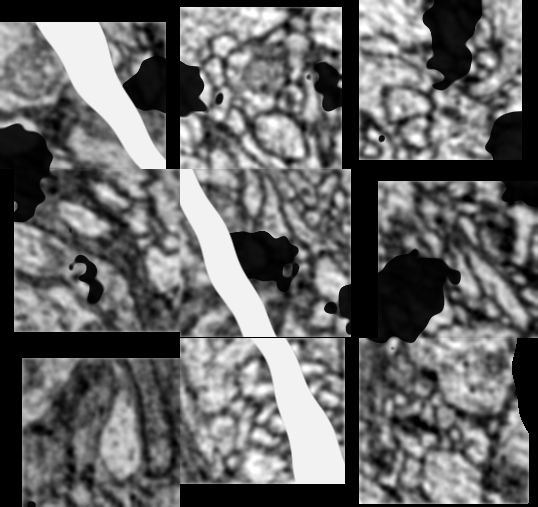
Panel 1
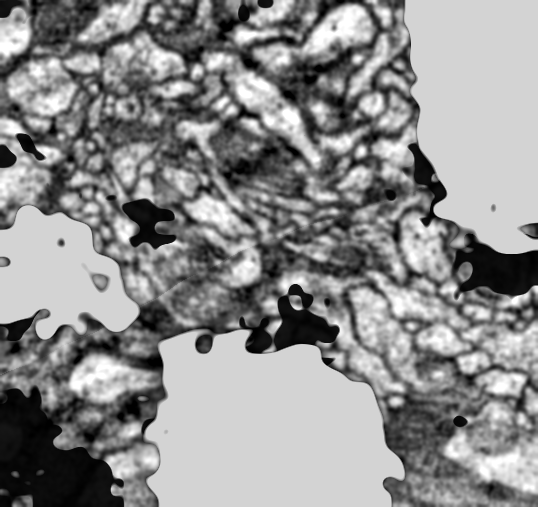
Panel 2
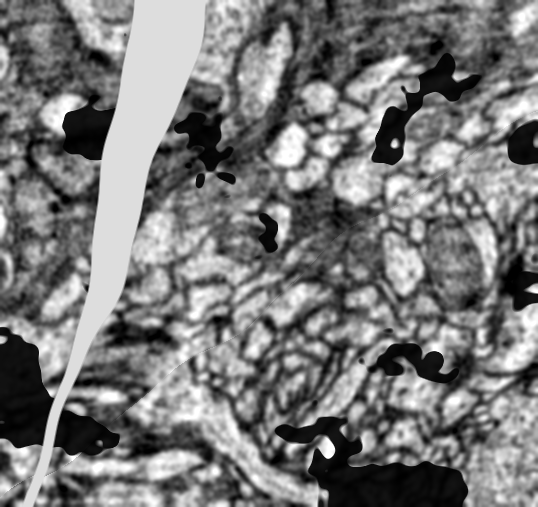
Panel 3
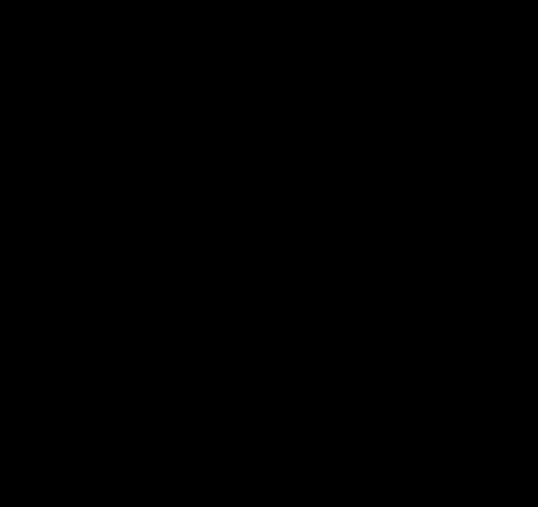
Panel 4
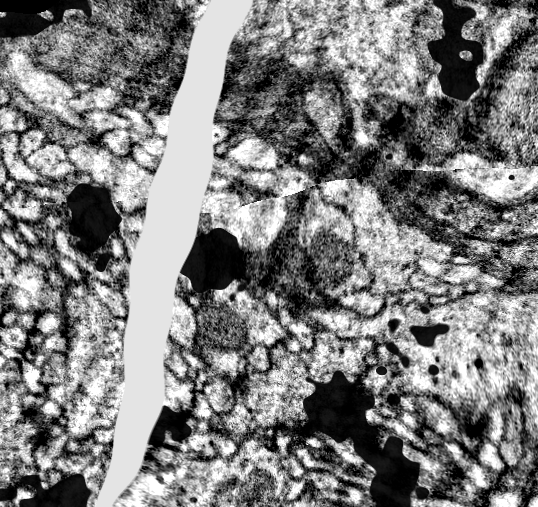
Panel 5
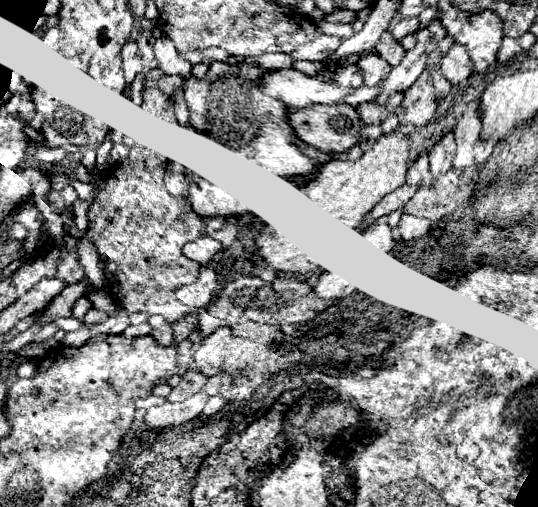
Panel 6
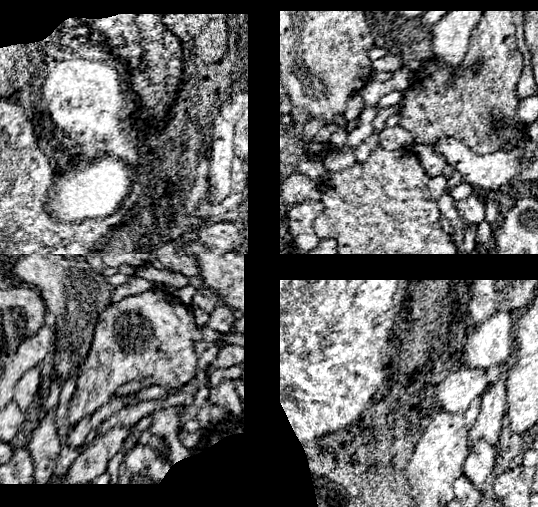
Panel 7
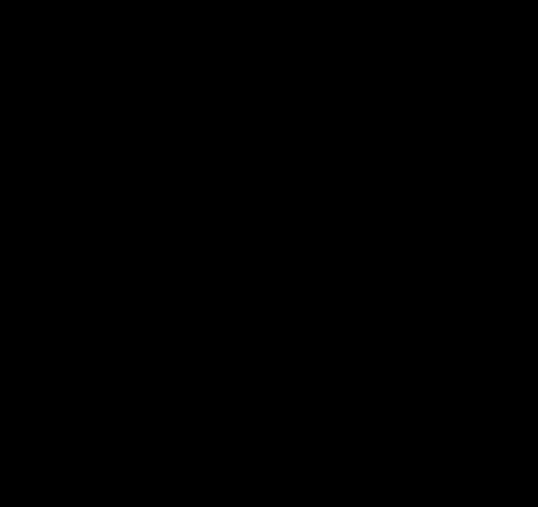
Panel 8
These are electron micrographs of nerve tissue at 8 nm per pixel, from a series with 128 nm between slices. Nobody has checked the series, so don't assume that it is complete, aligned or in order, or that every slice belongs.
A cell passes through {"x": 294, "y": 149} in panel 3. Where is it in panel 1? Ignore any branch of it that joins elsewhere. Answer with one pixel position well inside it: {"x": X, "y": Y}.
{"x": 168, "y": 272}

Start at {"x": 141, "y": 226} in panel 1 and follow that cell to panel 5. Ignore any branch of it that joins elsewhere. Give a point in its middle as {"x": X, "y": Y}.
{"x": 102, "y": 121}

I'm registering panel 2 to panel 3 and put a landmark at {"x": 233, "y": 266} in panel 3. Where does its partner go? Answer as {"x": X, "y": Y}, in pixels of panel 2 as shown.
{"x": 174, "y": 247}

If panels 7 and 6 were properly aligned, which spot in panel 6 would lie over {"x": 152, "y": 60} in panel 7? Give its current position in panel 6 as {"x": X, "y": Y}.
{"x": 220, "y": 491}

